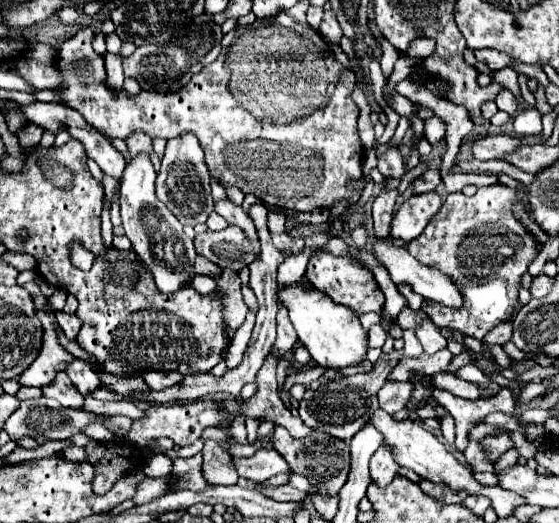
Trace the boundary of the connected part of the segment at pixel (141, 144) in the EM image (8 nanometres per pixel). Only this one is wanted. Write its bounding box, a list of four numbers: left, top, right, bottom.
[126,133,161,169]

